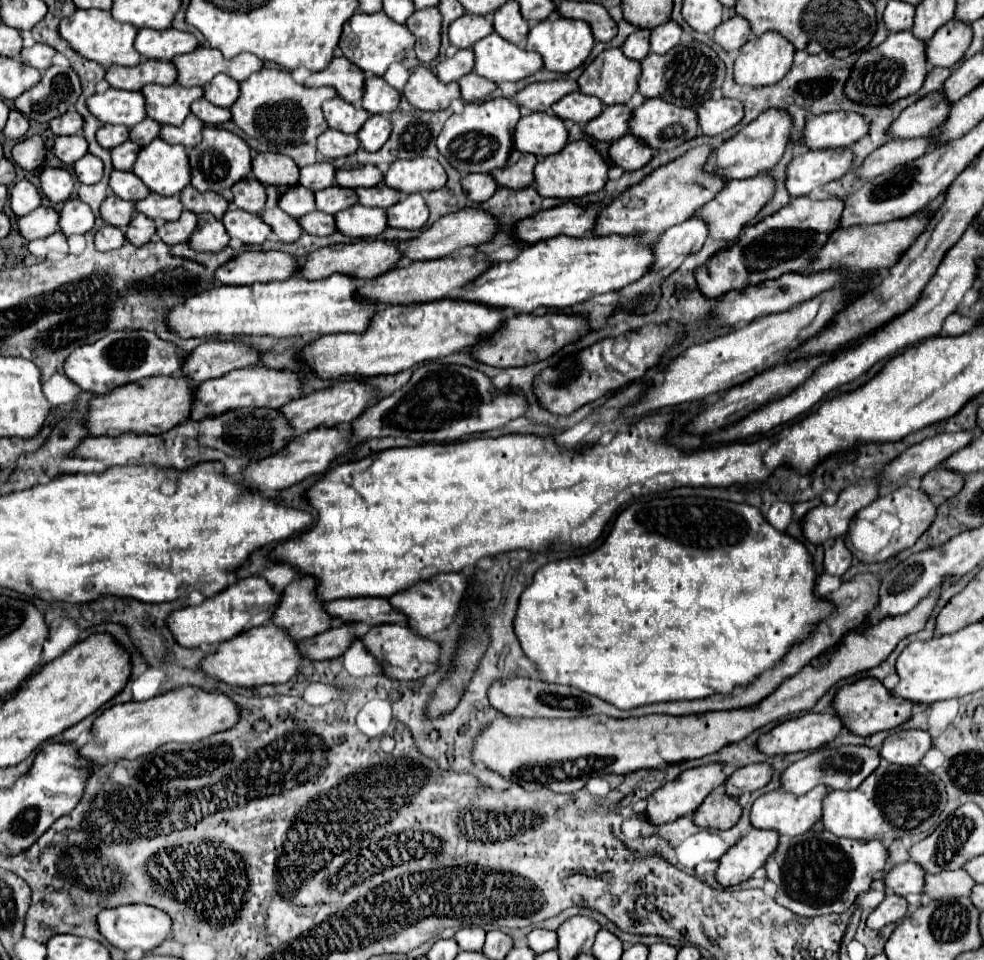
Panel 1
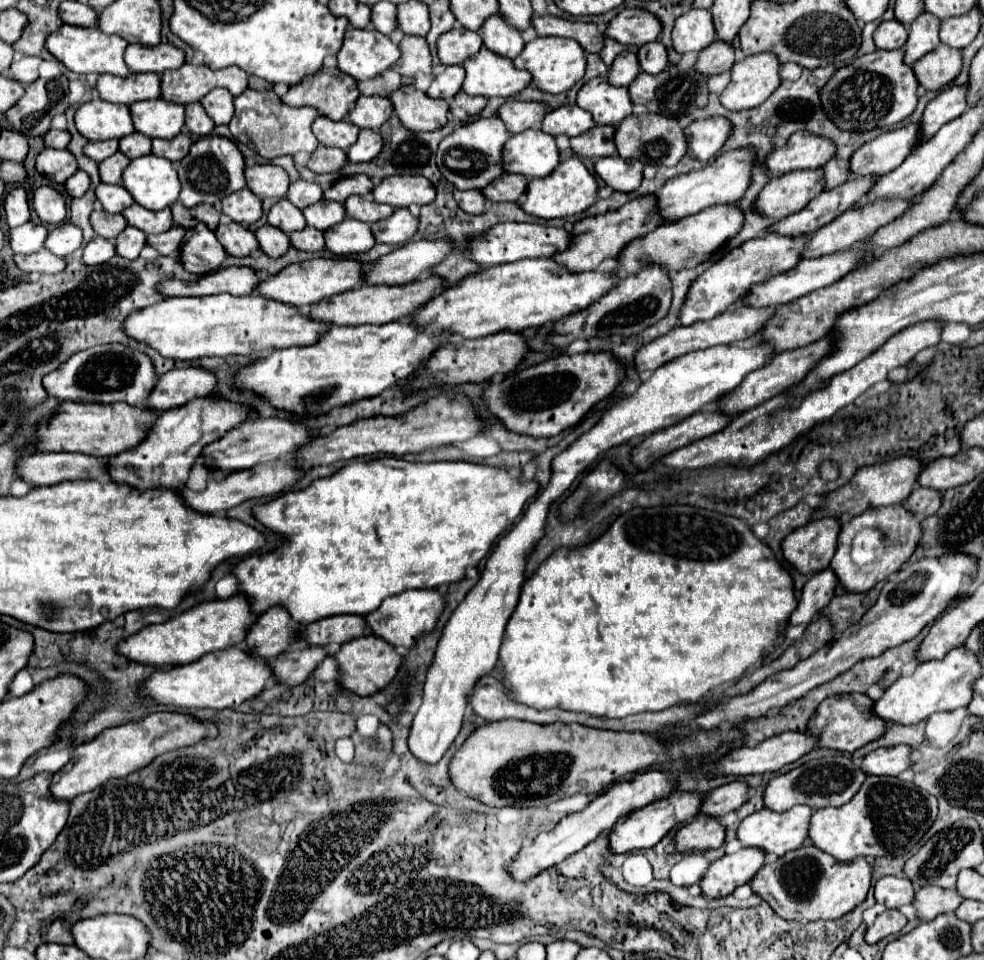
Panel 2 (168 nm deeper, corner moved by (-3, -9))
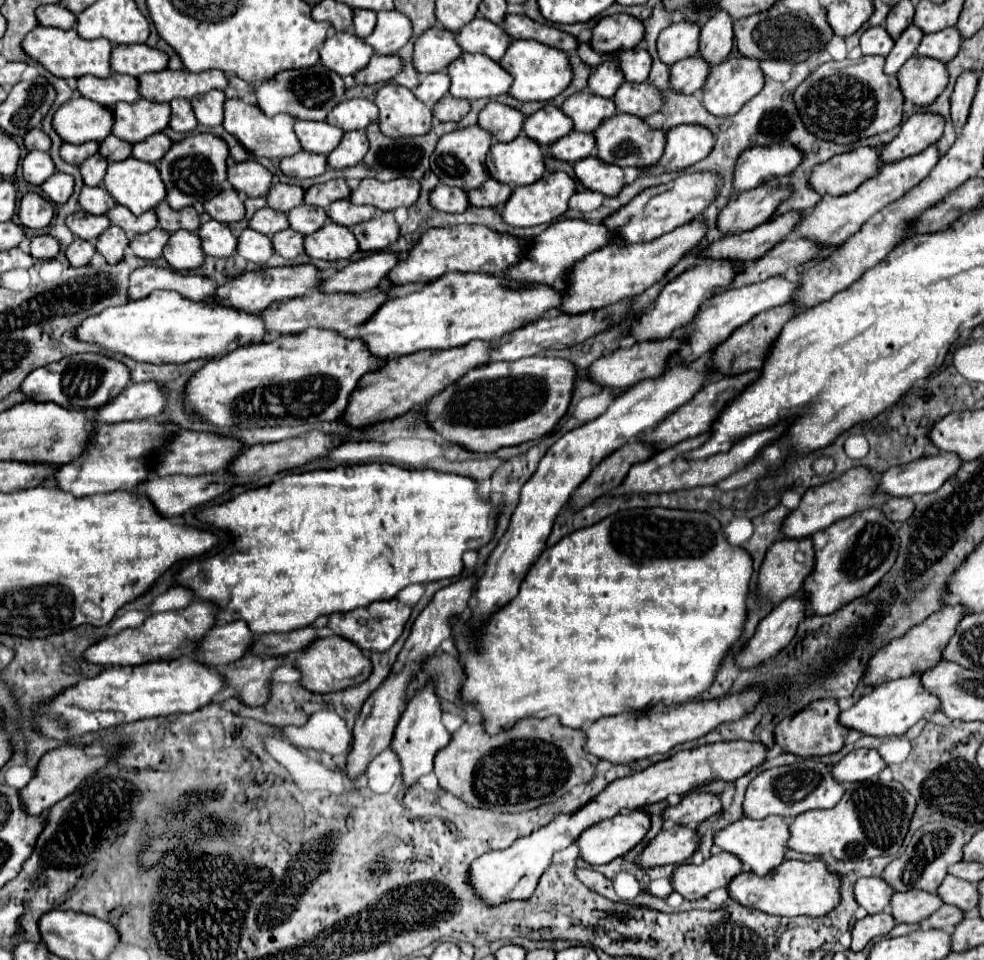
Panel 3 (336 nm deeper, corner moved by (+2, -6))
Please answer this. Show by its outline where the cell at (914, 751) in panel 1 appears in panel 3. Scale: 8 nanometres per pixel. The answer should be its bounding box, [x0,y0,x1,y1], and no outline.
[832,750,884,784]

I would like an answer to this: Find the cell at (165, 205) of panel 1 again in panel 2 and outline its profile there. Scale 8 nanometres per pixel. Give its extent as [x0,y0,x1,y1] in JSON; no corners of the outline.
[123,203,173,235]

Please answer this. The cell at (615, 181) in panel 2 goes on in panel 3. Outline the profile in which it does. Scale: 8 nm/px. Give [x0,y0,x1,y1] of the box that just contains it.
[574,156,624,196]

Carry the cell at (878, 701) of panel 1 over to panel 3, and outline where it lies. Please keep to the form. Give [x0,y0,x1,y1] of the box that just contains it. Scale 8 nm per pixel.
[776,698,850,758]

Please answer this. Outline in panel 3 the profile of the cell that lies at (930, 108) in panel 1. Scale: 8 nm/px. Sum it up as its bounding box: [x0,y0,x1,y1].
[808,146,880,196]

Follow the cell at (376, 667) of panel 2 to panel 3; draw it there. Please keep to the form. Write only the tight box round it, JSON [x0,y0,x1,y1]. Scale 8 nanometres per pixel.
[294,636,372,692]

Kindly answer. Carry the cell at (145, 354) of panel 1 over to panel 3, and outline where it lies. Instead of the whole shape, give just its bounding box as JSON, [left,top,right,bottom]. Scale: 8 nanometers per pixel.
[20,354,130,410]

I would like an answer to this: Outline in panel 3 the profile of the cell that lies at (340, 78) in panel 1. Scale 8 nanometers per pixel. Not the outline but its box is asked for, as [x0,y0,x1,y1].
[254,64,346,122]

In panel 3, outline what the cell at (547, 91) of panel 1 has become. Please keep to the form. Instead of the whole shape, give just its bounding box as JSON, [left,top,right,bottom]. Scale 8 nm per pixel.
[478,102,524,142]

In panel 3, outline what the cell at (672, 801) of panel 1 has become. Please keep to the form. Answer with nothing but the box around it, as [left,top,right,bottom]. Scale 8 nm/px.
[576,810,650,866]

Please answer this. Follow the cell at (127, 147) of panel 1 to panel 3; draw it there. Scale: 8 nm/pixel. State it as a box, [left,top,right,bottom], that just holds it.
[80,154,108,186]

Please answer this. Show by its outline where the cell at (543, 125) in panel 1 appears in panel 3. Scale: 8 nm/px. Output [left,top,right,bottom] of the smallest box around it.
[486,134,544,188]

